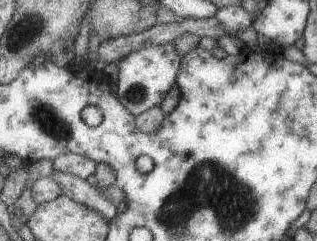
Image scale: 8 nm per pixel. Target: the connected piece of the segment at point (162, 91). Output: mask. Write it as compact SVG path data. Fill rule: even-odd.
M170 43L148 44L119 59L116 62L119 78L118 84L115 85L115 92L120 103L135 118L153 107L161 107L168 90L177 85L176 76L180 70L181 58L174 44Z

